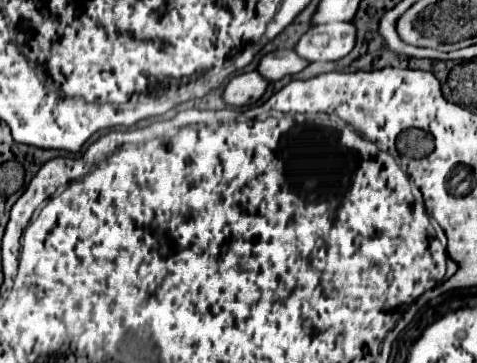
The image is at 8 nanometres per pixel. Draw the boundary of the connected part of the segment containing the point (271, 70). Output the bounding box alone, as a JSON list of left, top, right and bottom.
[257,49,307,81]

